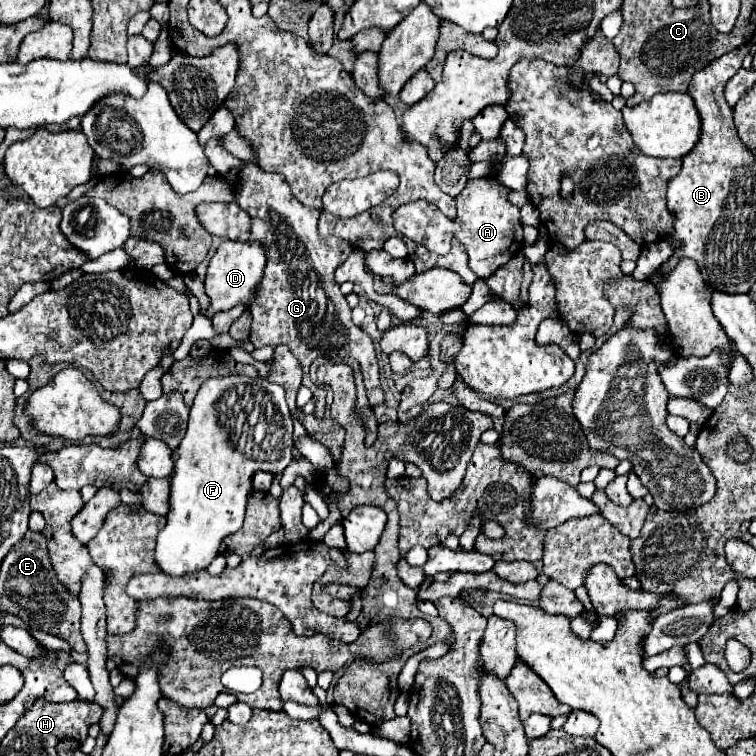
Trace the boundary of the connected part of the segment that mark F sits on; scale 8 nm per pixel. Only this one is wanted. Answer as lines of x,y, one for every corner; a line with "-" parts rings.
226,376
210,378
198,390
198,396
190,408
188,432
176,448
174,474
170,478
170,510
166,514
166,528
158,534
156,560
162,572
170,576
182,576
206,568
218,554
220,542
242,528
246,498
252,490
252,476
256,470
264,470
280,476
292,460
292,420
284,418
284,450
272,460
250,460
230,440
226,426
219,423
216,404
223,393
236,388
246,378

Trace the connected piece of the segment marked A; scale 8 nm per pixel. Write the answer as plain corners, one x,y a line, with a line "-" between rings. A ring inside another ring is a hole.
488,176
488,178
470,180
470,184
466,184
462,194
458,194
456,198
458,216
456,216
456,226
452,222
450,234
464,244
466,254
470,258
468,262
470,270
478,278
488,278
490,272
496,272
502,264
506,264
506,260
510,260
522,248
524,238
520,224
520,208
510,204
508,194
510,188
502,186
496,176
-
510,246
512,246
512,254
510,254

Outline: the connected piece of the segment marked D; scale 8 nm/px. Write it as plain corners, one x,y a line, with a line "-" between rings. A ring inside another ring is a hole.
224,240
216,254
212,256
208,264
206,274
206,294
210,296
210,308
208,318
212,318
218,310
230,310
238,304
252,304
258,280
262,280
262,270
266,266
266,250
258,242
232,242

